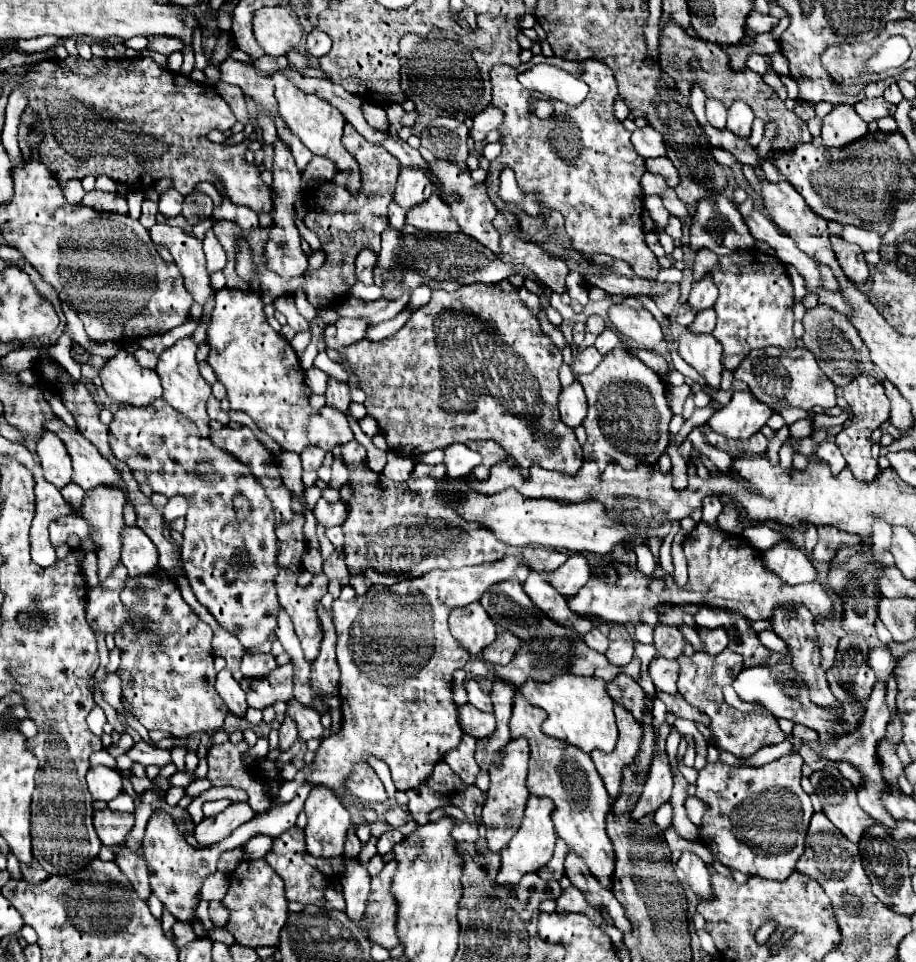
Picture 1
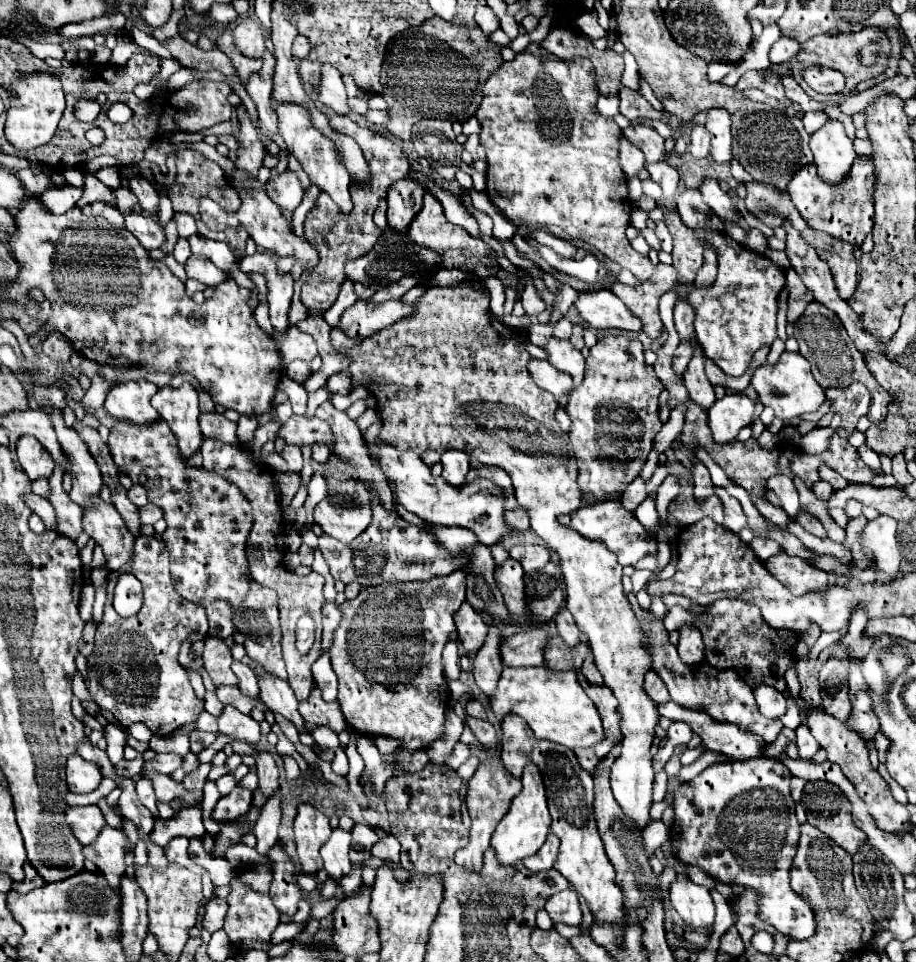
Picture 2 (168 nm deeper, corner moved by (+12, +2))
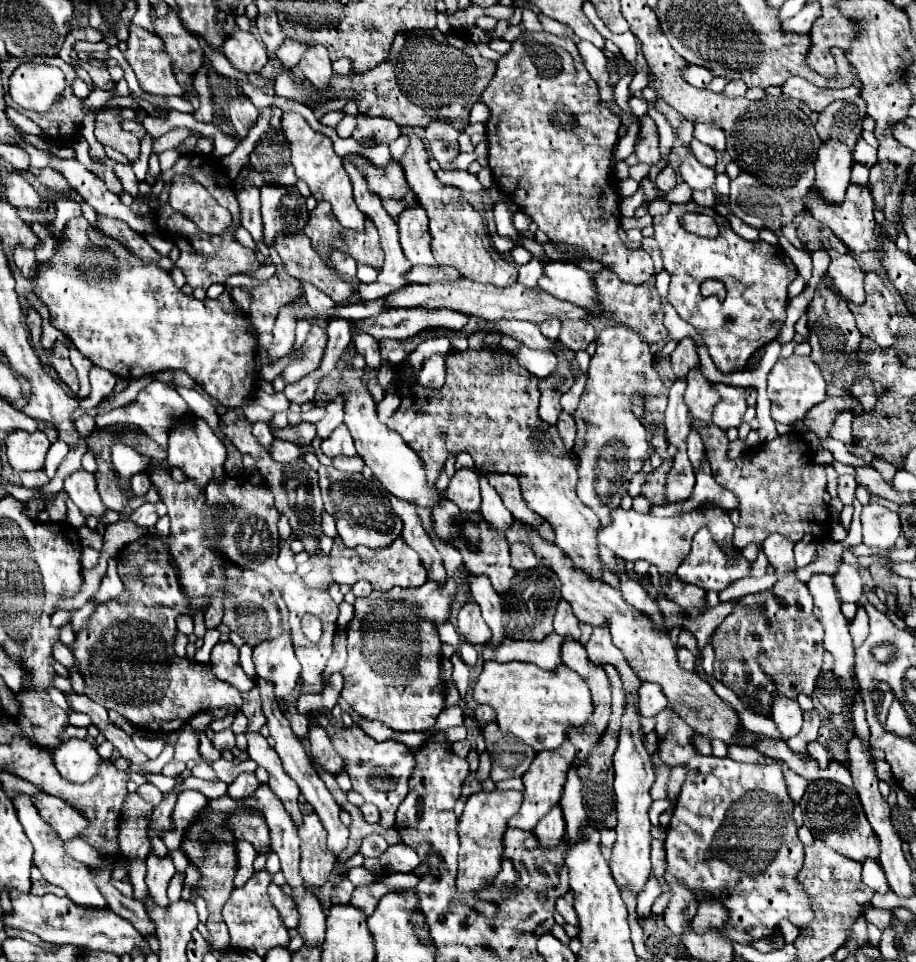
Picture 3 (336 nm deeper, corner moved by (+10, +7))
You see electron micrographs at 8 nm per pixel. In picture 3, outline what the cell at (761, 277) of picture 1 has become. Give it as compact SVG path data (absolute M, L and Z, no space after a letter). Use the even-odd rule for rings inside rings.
M695 202L673 204L667 214L653 218L653 228L663 268L671 274L669 302L675 306L677 314L701 334L717 370L725 374L743 370L747 360L759 348L777 338L779 324L783 326L785 322L785 308L789 300L787 286L797 276L791 258L781 248L767 242L747 242L733 232L725 216L719 216L709 208L699 208ZM685 212L711 214L719 226L719 236L699 238L683 230L679 216ZM705 280L721 280L727 288L727 298L723 302L717 298L703 298L699 286Z

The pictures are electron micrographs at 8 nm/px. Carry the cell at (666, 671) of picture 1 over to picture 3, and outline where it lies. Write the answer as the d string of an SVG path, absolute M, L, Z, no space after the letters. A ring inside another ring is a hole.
M643 682L639 688L639 712L641 716L655 716L667 708L667 698L661 692L661 686L653 682Z

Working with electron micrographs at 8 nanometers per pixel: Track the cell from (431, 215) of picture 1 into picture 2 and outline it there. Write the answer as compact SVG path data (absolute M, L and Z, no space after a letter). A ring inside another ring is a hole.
M425 193L425 199L423 199L423 207L419 211L419 215L415 215L415 219L411 221L411 227L409 227L409 237L419 243L419 245L425 245L425 247L431 247L435 249L439 255L441 255L441 263L445 267L465 267L465 269L473 269L475 273L479 275L495 275L489 265L491 265L491 255L493 251L489 249L487 243L483 243L481 239L473 239L463 227L459 225L453 225L445 219L443 215L443 207L441 203L431 195L431 193Z

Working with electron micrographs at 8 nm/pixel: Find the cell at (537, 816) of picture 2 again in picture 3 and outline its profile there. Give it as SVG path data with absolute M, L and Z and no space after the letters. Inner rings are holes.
M565 740L557 750L539 752L535 760L531 762L529 770L523 774L523 804L521 810L509 820L509 828L521 828L521 830L533 830L535 824L561 800L561 786L565 786L565 770L575 764L575 748L569 740Z

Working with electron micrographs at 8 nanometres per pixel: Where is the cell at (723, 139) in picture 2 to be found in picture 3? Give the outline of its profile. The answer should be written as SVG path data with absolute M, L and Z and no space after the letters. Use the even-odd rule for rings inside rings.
M695 124L695 134L693 134L699 142L711 146L717 152L725 152L725 134L709 124Z

